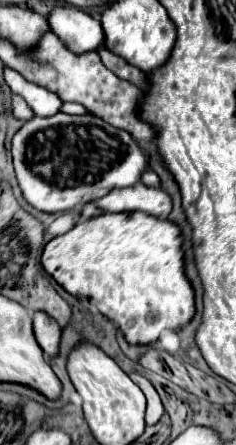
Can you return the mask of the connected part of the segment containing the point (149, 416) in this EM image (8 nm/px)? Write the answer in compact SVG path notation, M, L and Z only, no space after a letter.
M132 372L130 378L140 386L140 390L144 392L148 404L146 404L146 424L156 424L160 420L160 416L164 414L164 408L162 408L162 402L160 402L160 396L158 392L154 390L154 386L140 374Z

